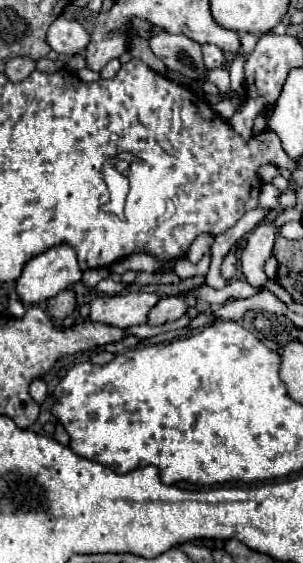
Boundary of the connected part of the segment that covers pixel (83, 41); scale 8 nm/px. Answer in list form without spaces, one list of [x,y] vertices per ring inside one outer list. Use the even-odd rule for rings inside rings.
[[[62,16],[56,18],[48,30],[48,44],[58,54],[68,54],[68,56],[80,54],[82,50],[86,50],[88,42],[90,34],[84,30],[84,26],[78,22],[70,22],[68,18]]]

